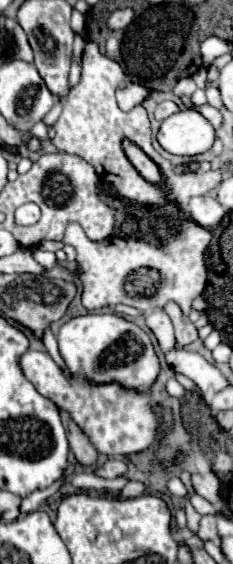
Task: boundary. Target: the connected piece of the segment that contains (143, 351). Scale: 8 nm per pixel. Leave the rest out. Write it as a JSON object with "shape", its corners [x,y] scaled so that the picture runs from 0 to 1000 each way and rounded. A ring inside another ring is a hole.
{"shape":[[[386,555],[300,566],[258,580],[249,615],[309,665],[361,665],[412,679],[506,676],[549,690],[627,693],[678,668],[687,647],[644,598],[584,573],[541,569],[515,559]]]}

